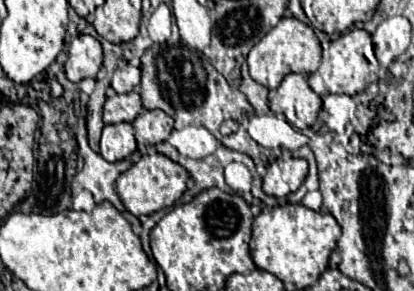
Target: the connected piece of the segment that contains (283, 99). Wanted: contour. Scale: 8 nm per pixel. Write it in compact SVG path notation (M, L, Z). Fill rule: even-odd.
M290 73L284 77L276 93L272 93L270 109L274 113L282 113L290 125L298 129L308 129L318 119L322 99L310 89L304 75Z

